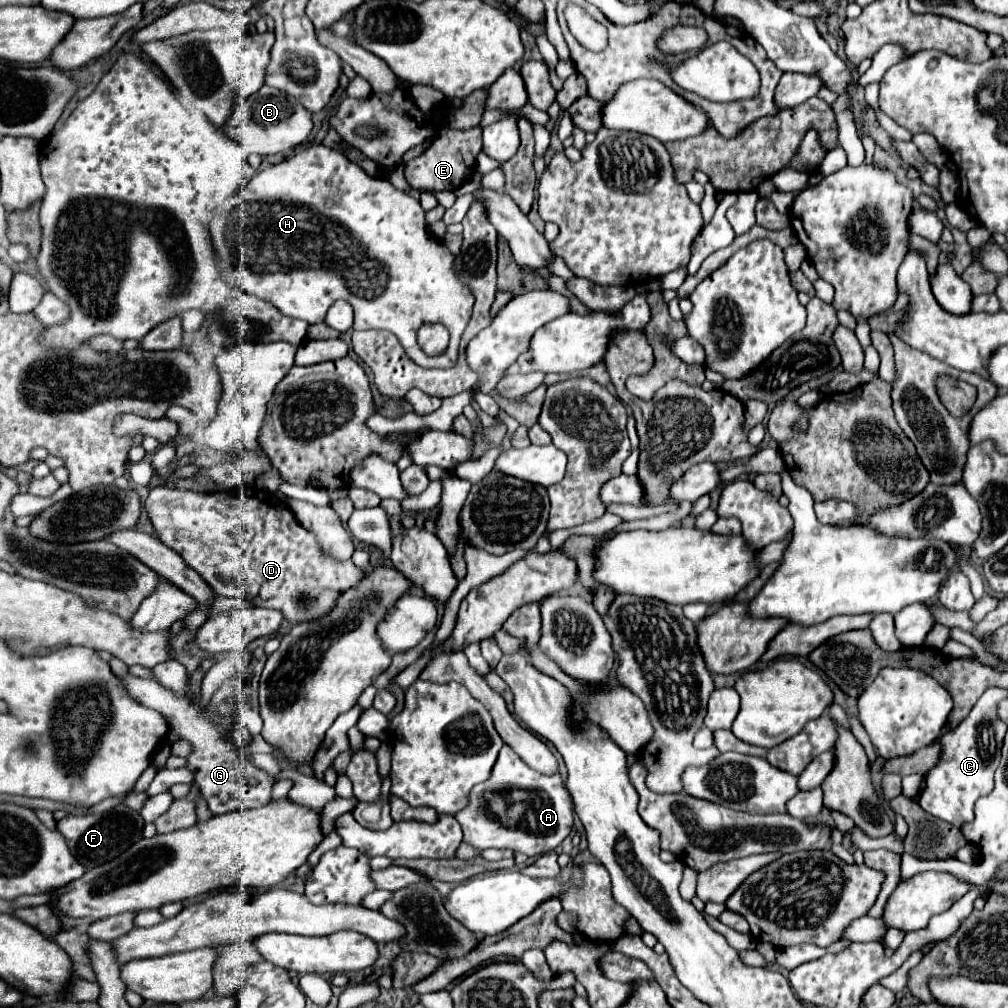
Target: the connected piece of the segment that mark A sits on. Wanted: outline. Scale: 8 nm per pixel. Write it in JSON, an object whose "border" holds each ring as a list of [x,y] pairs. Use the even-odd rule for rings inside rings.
{"border":[[[499,751],[499,759],[493,767],[491,777],[471,789],[467,807],[457,811],[455,817],[461,823],[463,841],[480,853],[487,847],[505,847],[533,857],[553,851],[571,833],[573,803],[559,773],[537,773],[525,761],[521,761],[515,751]],[[499,795],[513,797],[507,797],[507,805],[499,807]]]}

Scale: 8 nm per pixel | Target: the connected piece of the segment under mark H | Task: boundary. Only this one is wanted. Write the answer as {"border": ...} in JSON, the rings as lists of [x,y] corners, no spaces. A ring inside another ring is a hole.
{"border":[[[311,145],[263,169],[233,195],[231,207],[211,219],[209,229],[221,277],[245,293],[275,305],[283,315],[321,323],[327,309],[337,299],[345,299],[357,313],[357,331],[387,329],[395,333],[407,355],[421,367],[455,365],[459,339],[469,323],[475,297],[455,273],[453,253],[429,233],[425,209],[417,199],[393,187],[389,179],[367,175],[339,149]],[[423,323],[441,323],[451,333],[449,347],[437,357],[425,355],[417,343],[417,331]]]}

